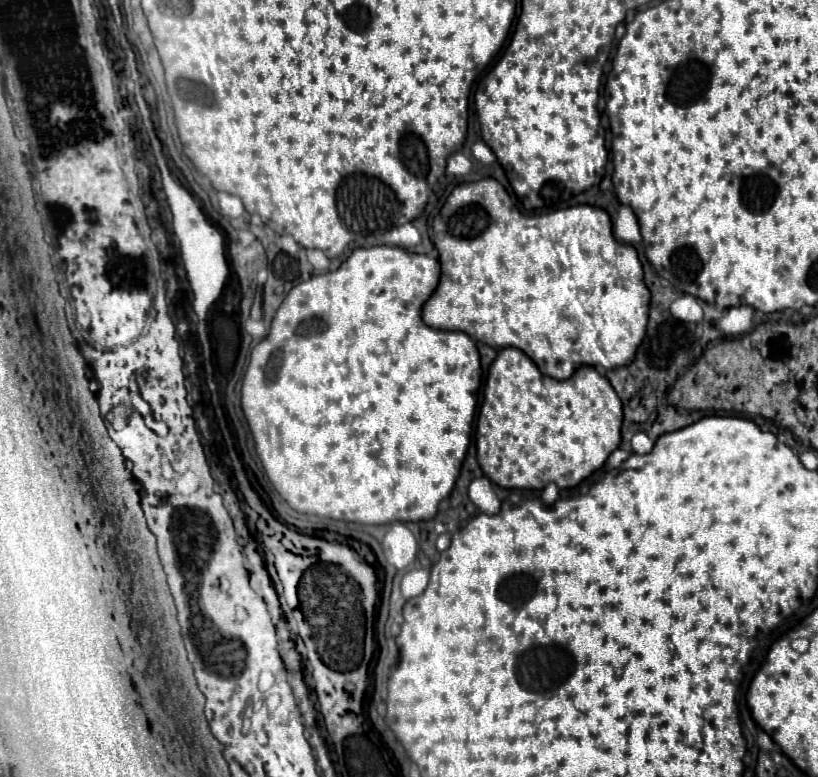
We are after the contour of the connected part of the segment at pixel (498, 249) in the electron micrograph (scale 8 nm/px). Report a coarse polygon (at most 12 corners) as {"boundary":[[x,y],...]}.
{"boundary":[[495,178],[433,220],[423,322],[541,374],[615,370],[651,292],[605,210]]}

